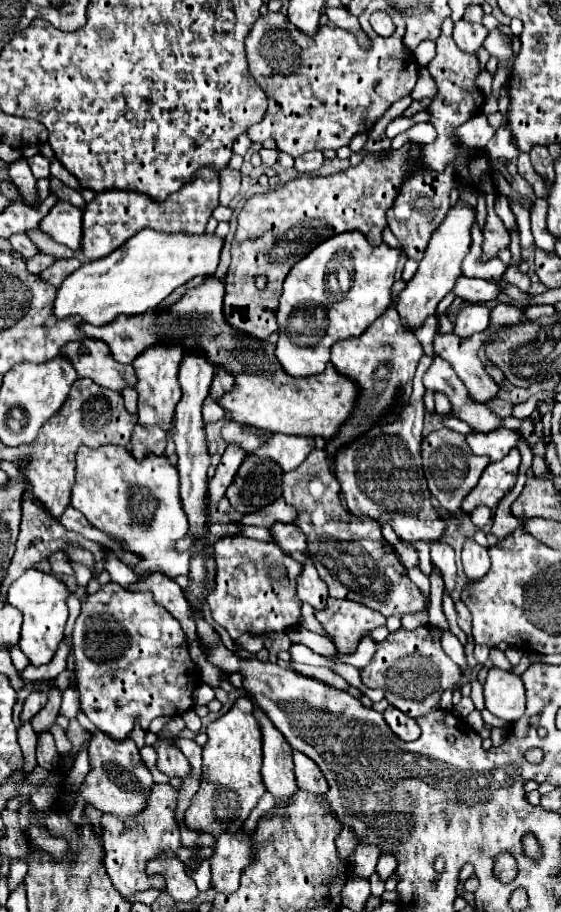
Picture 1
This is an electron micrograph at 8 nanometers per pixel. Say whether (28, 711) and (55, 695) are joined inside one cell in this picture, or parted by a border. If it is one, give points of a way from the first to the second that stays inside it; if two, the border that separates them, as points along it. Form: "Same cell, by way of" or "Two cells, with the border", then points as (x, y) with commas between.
Two cells, with the border (31, 721), (46, 706), (47, 694)

